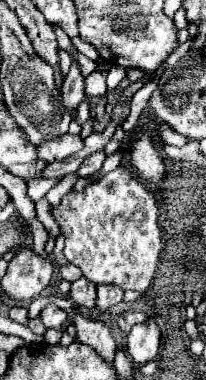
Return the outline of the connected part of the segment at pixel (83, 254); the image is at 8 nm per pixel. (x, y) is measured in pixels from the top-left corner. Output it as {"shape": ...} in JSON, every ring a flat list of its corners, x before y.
{"shape":[[118,166,114,172,88,184,84,190,68,192,50,212,66,236,64,258,82,268,88,280,94,284,116,284,122,290,136,290,140,294,146,292,160,260,162,232,158,228,156,198,130,168]]}

